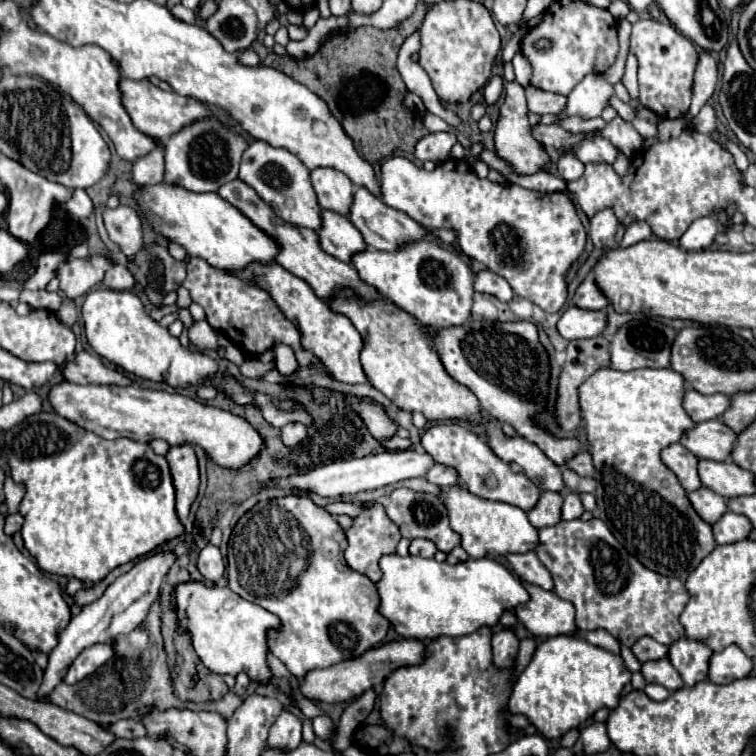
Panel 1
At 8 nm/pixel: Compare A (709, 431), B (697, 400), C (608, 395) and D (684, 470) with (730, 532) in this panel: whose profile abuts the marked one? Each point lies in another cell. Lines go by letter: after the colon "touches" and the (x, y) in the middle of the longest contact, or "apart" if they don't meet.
A: apart
B: apart
C: touches (713, 535)
D: apart

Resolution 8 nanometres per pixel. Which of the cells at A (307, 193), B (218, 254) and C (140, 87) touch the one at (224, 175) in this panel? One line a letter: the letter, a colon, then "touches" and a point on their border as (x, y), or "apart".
A: touches (241, 159)
B: touches (188, 190)
C: touches (188, 125)

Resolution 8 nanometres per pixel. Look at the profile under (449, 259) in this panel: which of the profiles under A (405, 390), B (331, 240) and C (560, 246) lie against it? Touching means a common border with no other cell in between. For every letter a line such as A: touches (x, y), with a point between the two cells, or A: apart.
A: touches (404, 310)
B: touches (355, 254)
C: touches (462, 255)

